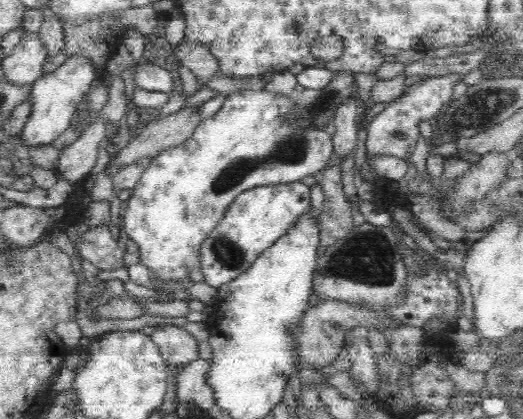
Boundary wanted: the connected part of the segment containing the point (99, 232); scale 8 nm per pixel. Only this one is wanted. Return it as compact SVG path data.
M109 226L92 227L75 241L75 249L97 268L115 270L123 266L125 249L120 240L116 240Z

